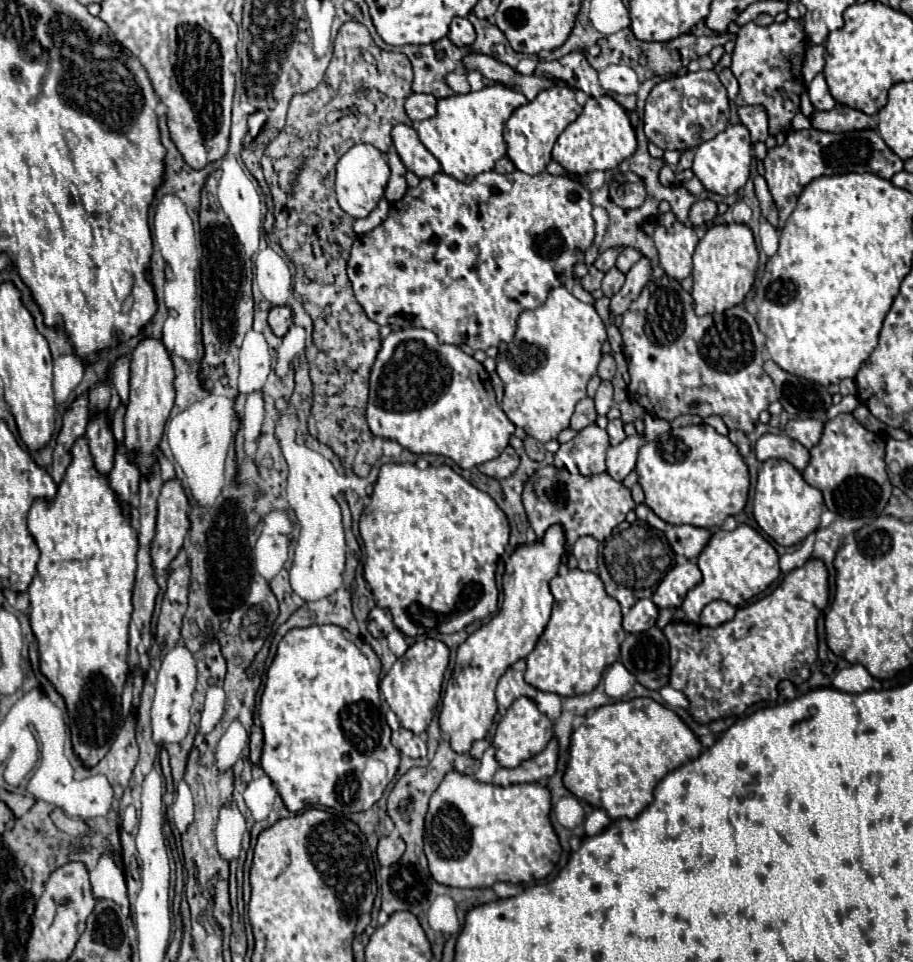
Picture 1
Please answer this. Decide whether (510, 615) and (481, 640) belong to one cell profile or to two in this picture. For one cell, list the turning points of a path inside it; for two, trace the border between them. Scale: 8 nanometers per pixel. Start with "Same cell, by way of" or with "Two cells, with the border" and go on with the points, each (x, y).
Same cell, by way of (478, 640)

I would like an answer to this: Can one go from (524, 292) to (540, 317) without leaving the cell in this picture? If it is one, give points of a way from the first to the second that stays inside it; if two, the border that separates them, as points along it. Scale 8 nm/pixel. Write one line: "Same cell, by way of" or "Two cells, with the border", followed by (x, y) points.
Two cells, with the border (498, 347), (503, 342), (511, 343), (513, 341), (517, 331), (517, 320), (523, 312), (543, 306), (549, 292), (553, 288), (567, 285)

